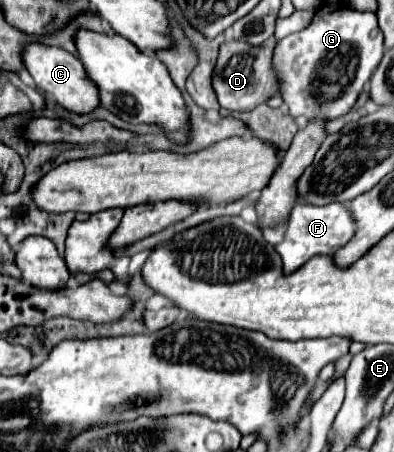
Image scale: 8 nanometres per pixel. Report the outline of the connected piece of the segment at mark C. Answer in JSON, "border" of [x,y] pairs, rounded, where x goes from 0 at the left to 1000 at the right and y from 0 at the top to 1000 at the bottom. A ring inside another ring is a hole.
{"border":[[[79,95],[79,100],[69,100],[58,108],[58,135],[63,135],[69,157],[79,162],[89,188],[104,201],[135,210],[150,223],[150,232],[165,237],[170,246],[216,254],[216,250],[231,250],[246,237],[256,237],[246,188],[231,184],[216,148],[211,148],[211,139],[190,122],[170,117],[165,108],[109,100],[109,95]]]}

